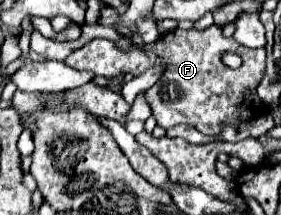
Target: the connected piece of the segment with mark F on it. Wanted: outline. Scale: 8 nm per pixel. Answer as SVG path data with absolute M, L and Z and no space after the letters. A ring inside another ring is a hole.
M212 24L206 30L176 30L160 36L152 44L144 44L142 48L132 44L128 50L118 48L110 40L94 38L82 48L70 52L64 64L80 72L94 72L106 78L114 78L126 72L132 76L140 76L148 68L162 66L164 74L160 76L160 80L144 92L156 124L166 130L178 124L188 124L202 134L216 136L222 130L222 122L236 124L242 120L240 106L244 102L244 96L254 92L254 88L258 86L264 70L264 60L264 48L246 48L234 42L234 38L224 38L220 26ZM226 52L238 54L242 58L242 66L236 70L228 68L222 62L222 54Z

